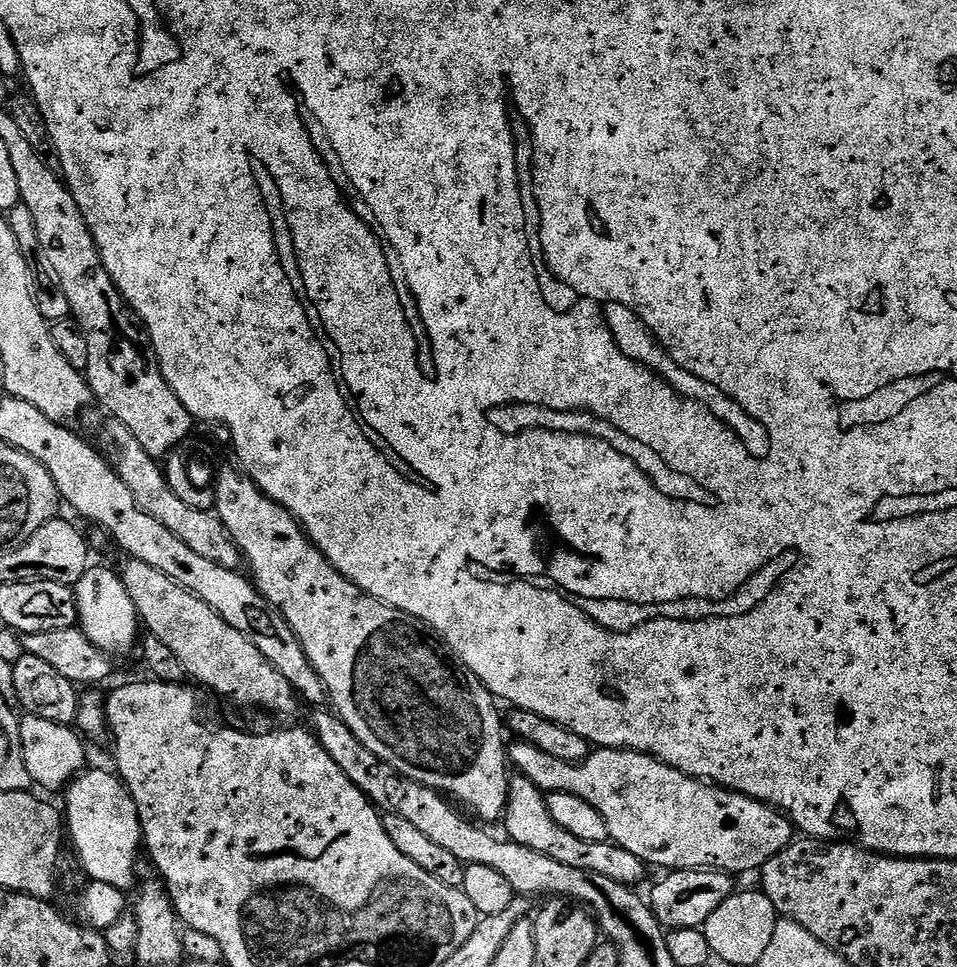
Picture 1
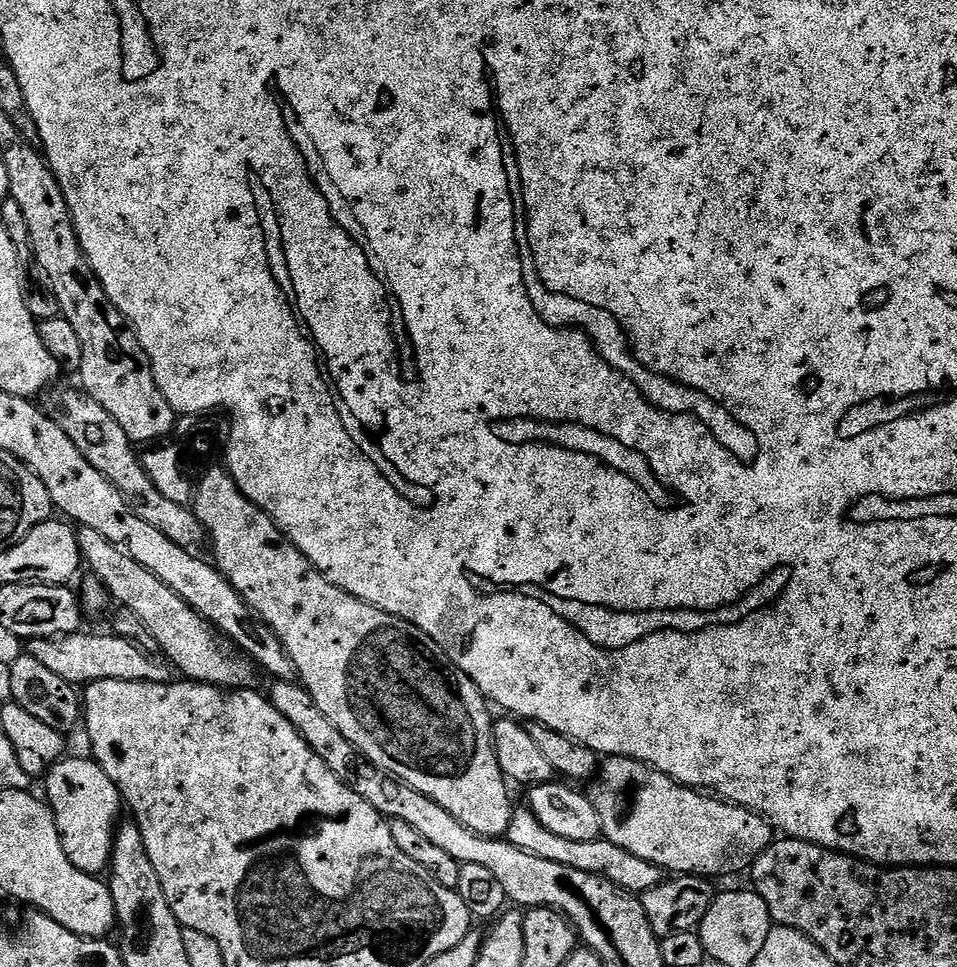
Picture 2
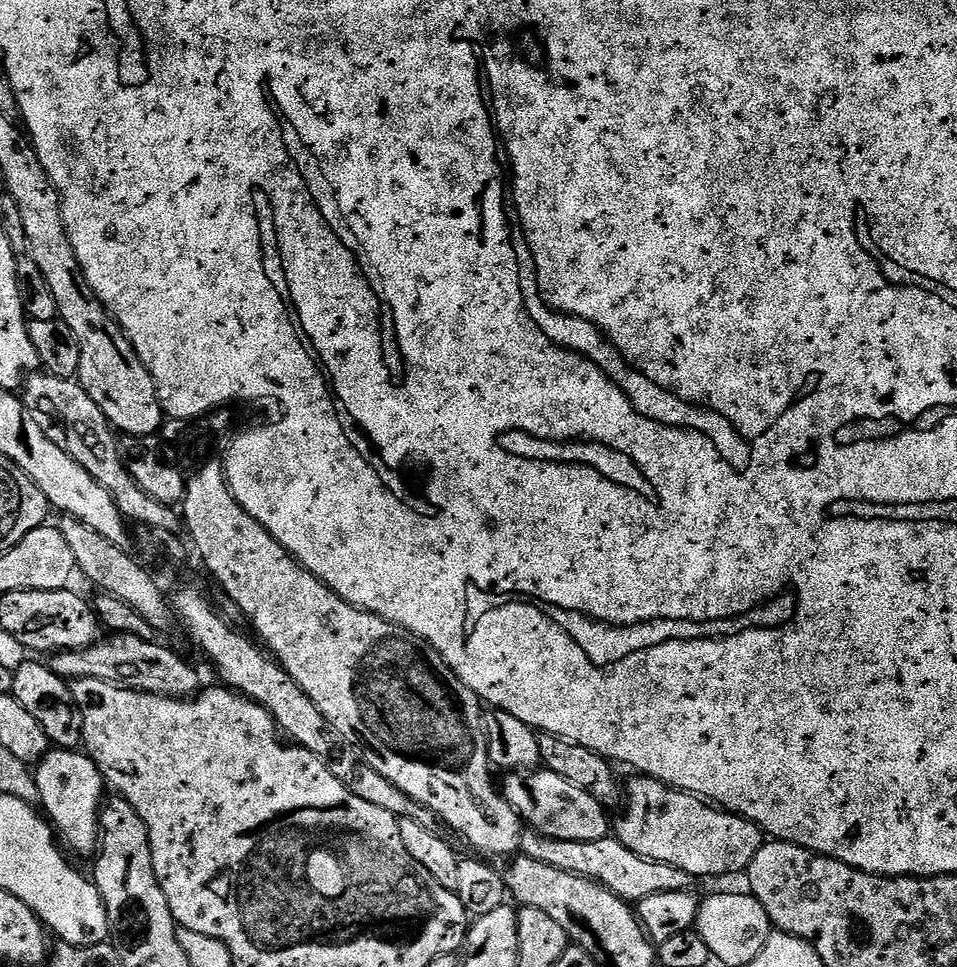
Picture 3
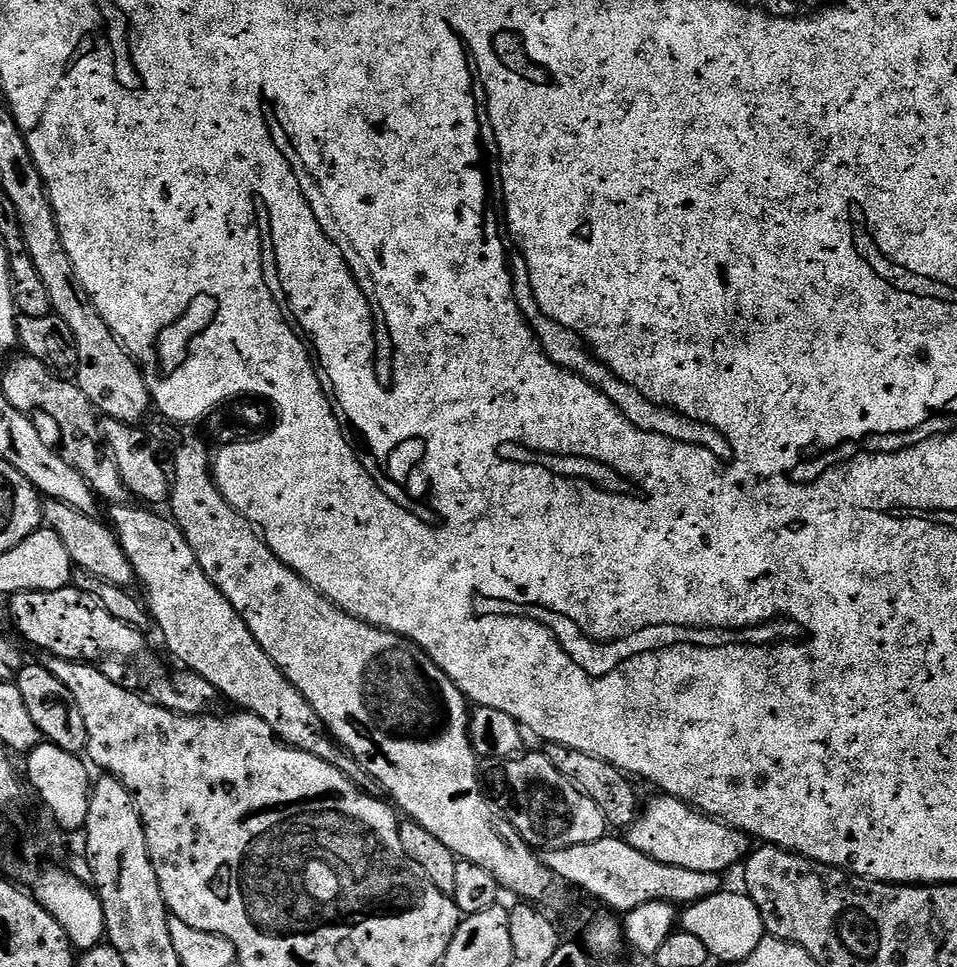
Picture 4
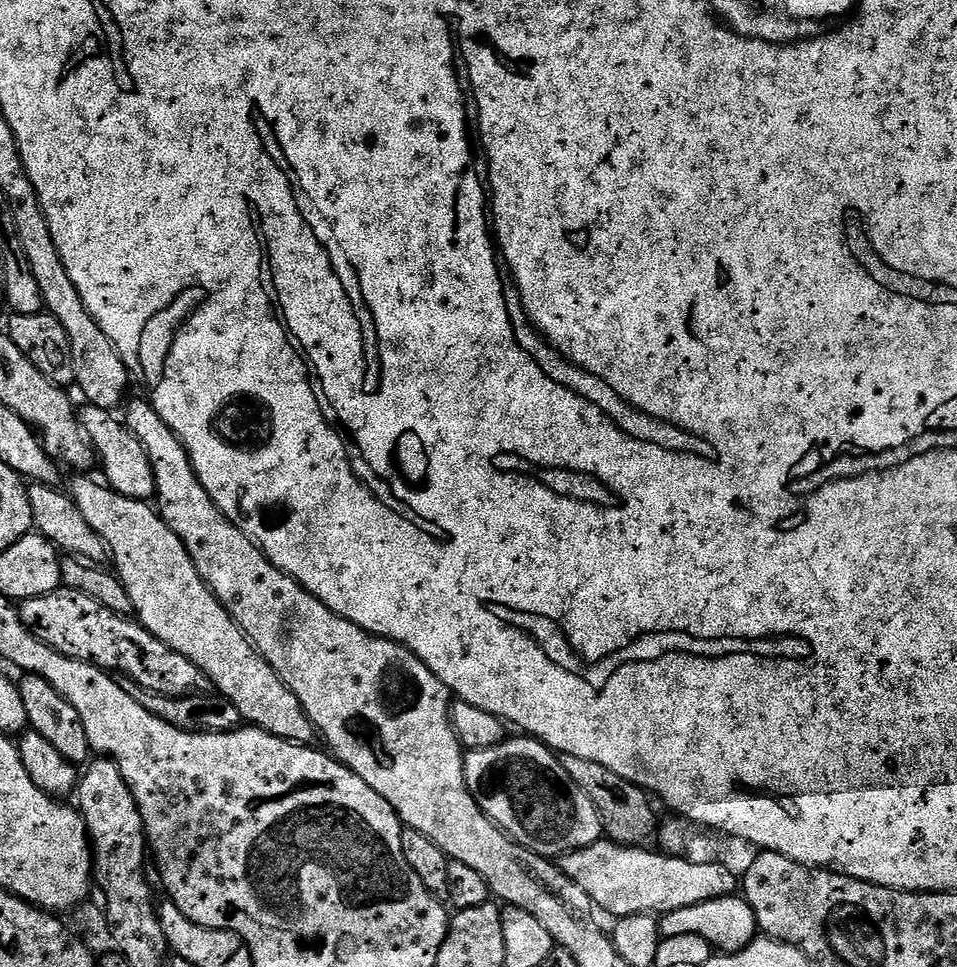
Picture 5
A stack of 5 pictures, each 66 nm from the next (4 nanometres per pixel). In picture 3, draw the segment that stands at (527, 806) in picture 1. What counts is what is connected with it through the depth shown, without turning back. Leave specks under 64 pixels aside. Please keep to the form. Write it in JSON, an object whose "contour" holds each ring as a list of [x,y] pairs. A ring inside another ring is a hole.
{"contour":[[[528,830],[521,835],[520,852],[534,858],[534,862],[542,862],[546,866],[554,866],[558,870],[566,870],[570,874],[596,880],[614,894],[618,894],[618,898],[629,902],[639,902],[650,894],[682,892],[691,889],[694,884],[694,877],[690,874],[666,862],[654,862],[642,858],[634,854],[634,850],[622,846],[622,842],[615,838],[605,838],[594,842],[566,842]]]}

